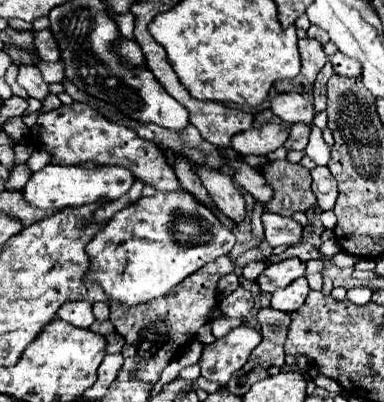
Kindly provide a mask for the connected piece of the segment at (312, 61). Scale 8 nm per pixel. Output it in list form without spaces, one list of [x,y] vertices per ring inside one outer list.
[[[311,37],[299,39],[299,53],[301,53],[301,73],[293,81],[289,81],[289,79],[277,81],[275,89],[279,93],[283,93],[283,91],[305,93],[313,85],[317,73],[329,61],[329,57],[323,51],[323,45],[317,39],[311,39]]]

